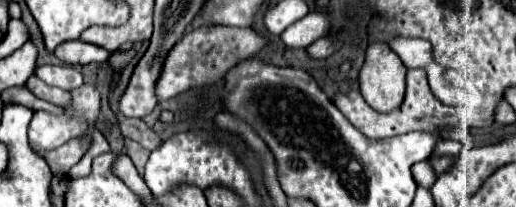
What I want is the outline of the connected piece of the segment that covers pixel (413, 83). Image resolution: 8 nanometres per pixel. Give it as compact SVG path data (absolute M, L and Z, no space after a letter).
M411 69L407 71L407 87L405 87L405 99L401 101L401 107L391 113L377 113L373 111L361 93L357 89L351 89L347 93L337 93L333 97L333 105L349 119L353 127L357 127L365 137L369 139L387 139L393 135L409 133L409 131L425 131L435 135L435 115L433 107L425 107L425 71L423 69Z

